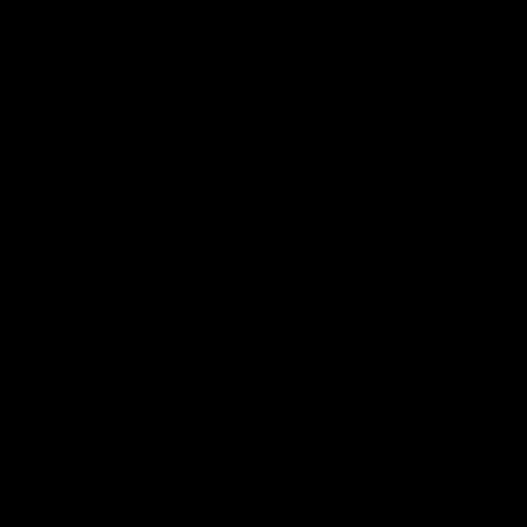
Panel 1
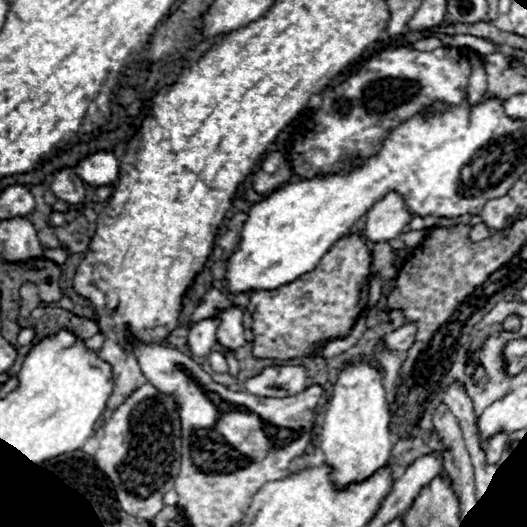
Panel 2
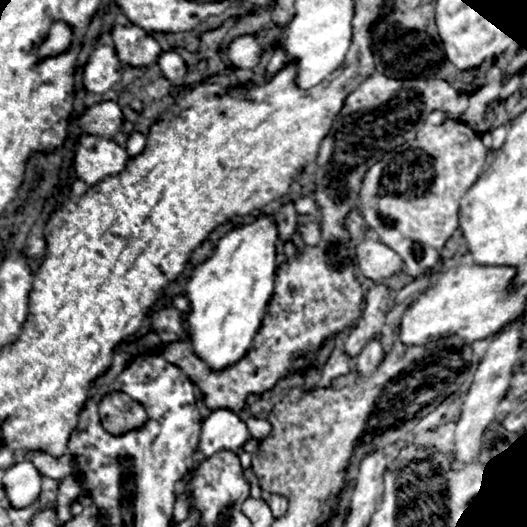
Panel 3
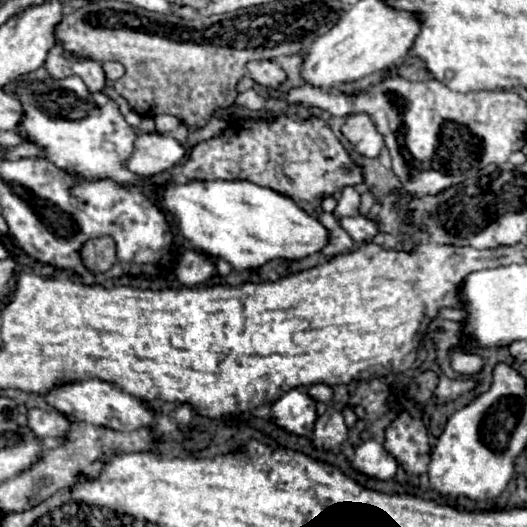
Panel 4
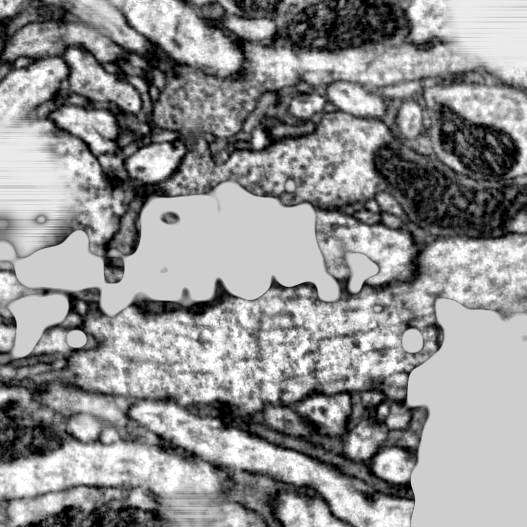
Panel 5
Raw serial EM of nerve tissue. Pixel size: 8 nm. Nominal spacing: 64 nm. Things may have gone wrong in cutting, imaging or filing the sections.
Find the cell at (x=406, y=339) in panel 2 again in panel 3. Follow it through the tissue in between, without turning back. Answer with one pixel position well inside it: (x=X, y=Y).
(x=367, y=362)

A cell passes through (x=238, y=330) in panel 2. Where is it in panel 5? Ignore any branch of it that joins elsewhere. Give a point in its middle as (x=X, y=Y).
(x=389, y=205)

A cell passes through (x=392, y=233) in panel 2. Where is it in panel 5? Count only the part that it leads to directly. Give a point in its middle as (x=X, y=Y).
(x=150, y=166)

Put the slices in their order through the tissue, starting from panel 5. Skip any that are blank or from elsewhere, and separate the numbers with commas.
5, 3, 4, 2

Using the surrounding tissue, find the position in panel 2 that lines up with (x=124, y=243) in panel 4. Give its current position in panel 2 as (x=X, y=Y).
(x=338, y=132)

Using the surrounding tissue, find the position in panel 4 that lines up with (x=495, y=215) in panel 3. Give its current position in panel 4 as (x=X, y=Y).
(x=471, y=53)

